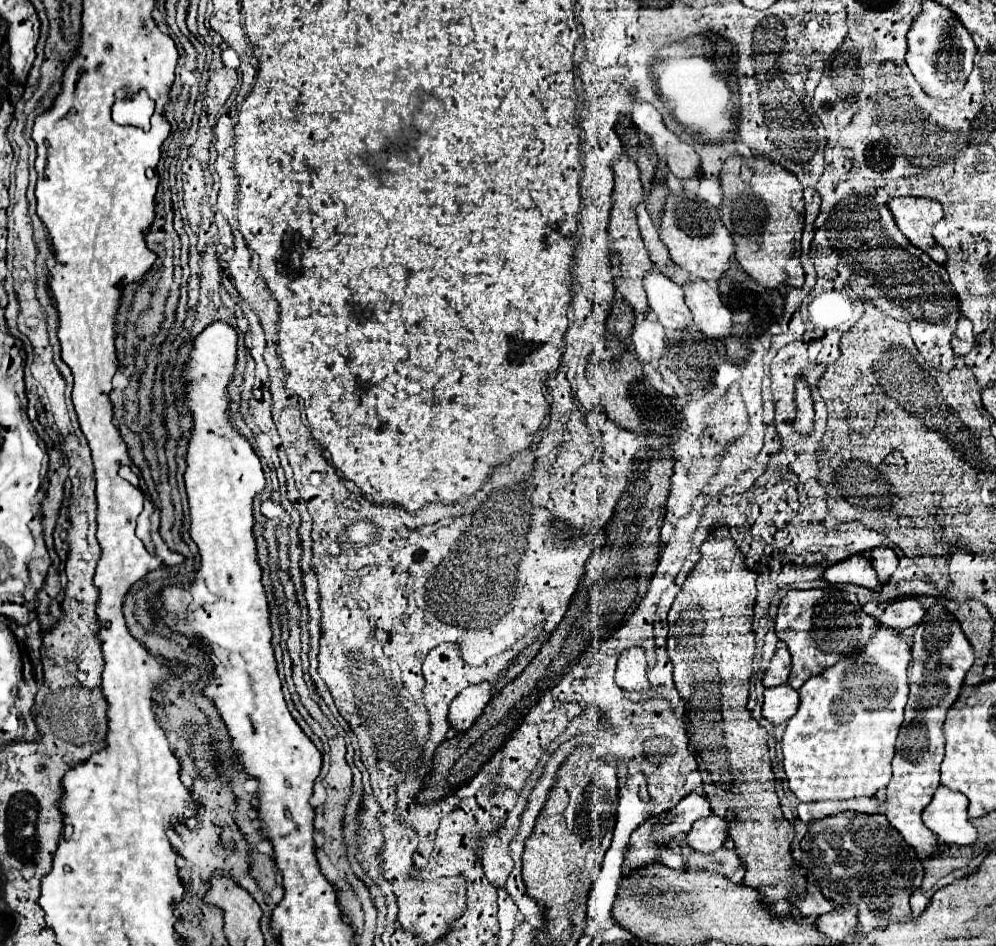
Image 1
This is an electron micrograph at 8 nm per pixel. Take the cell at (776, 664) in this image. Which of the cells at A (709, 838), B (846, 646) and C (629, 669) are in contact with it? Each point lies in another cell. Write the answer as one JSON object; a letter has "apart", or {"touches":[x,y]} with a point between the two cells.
{"A":"apart","B":{"touches":[789,653]},"C":"apart"}

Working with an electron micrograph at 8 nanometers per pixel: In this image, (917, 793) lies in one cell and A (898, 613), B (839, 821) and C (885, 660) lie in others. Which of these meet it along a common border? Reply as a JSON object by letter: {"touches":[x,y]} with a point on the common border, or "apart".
{"A":{"touches":[921,618]},"B":{"touches":[873,814]},"C":{"touches":[903,715]}}

